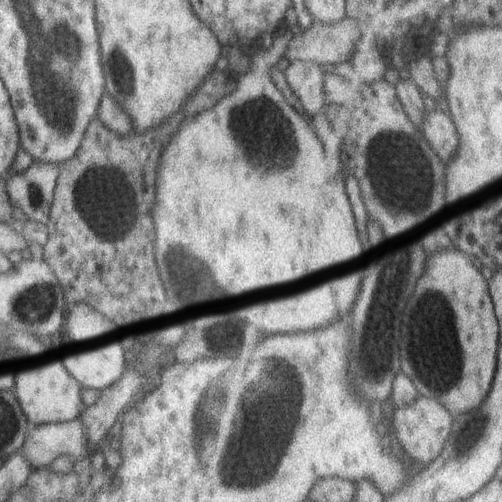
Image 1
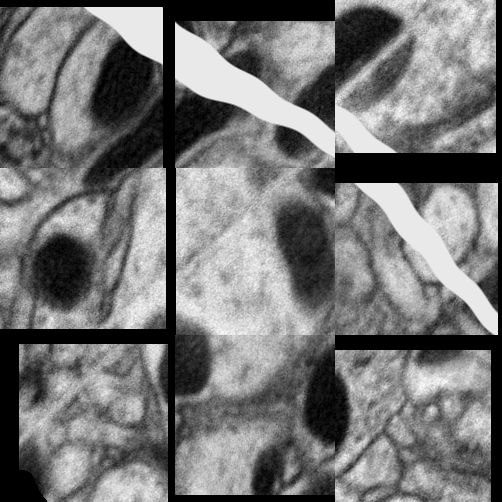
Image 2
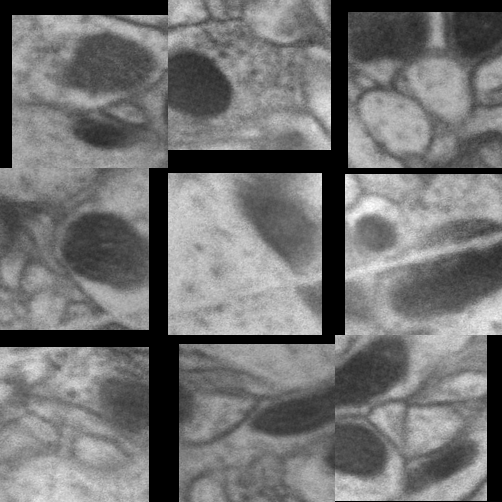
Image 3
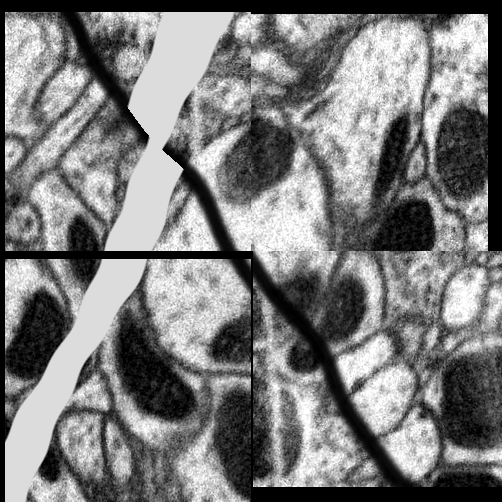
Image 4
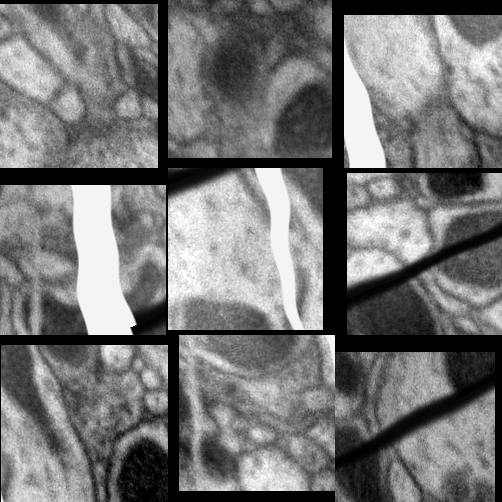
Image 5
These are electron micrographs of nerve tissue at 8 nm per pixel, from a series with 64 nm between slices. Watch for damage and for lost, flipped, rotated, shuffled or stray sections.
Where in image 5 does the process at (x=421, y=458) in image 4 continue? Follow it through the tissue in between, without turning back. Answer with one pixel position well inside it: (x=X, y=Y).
(x=394, y=224)

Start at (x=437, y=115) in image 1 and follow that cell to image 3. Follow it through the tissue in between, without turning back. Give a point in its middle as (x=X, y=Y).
(x=97, y=453)

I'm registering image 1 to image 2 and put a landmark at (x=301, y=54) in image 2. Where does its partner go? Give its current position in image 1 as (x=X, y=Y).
(x=321, y=437)

